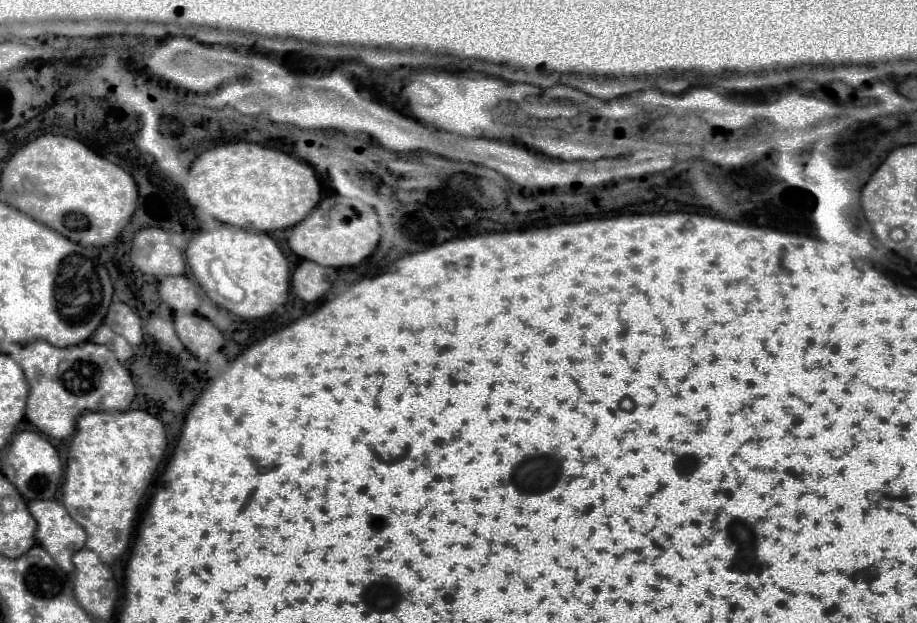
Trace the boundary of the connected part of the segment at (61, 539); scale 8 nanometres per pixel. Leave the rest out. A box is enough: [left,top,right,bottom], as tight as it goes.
[28,499,86,573]

